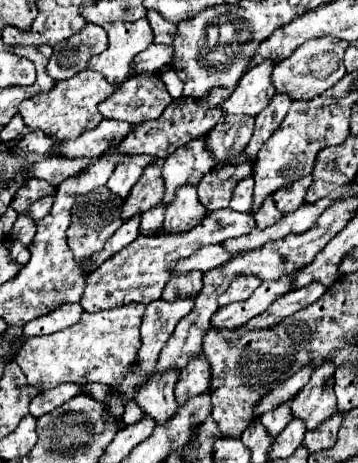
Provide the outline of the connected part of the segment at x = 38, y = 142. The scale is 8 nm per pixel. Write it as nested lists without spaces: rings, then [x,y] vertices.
[[[30,131],[18,141],[18,145],[24,147],[24,151],[36,151],[40,155],[46,155],[56,145],[56,139],[46,135],[44,131]]]

